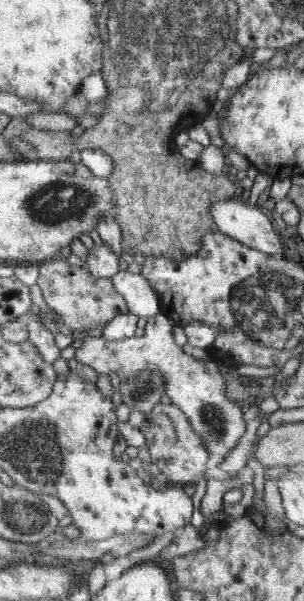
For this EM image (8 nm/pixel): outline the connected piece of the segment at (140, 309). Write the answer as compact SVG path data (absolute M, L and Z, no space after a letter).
M121 269L110 279L114 289L124 296L128 312L147 318L161 313L159 295L154 292L150 280L144 274Z

